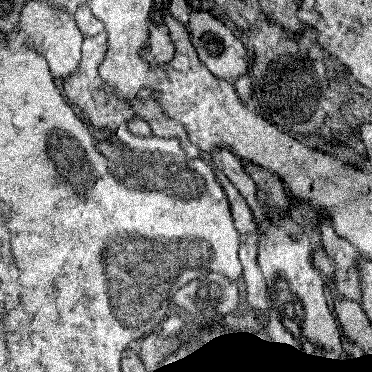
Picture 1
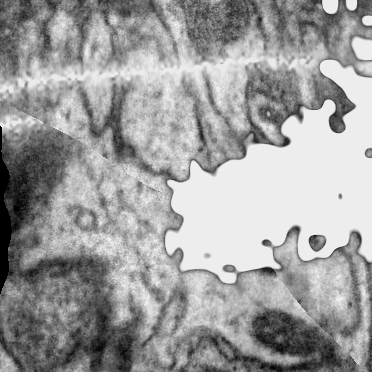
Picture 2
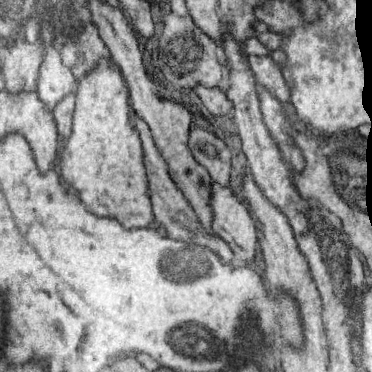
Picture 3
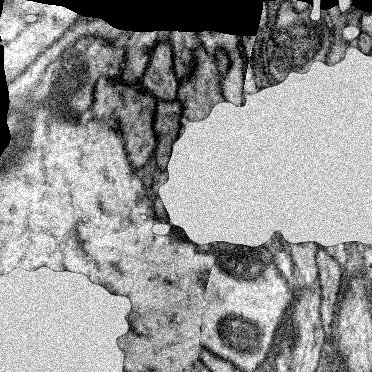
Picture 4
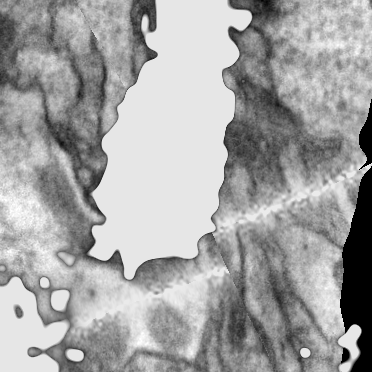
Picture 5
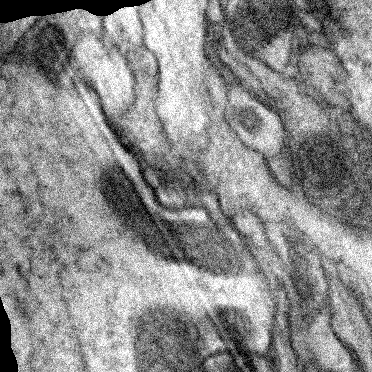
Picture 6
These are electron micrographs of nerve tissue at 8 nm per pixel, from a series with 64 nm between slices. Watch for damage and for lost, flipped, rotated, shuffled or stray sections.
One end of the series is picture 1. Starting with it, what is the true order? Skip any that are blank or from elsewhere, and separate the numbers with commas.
1, 6, 5, 4, 3, 2

